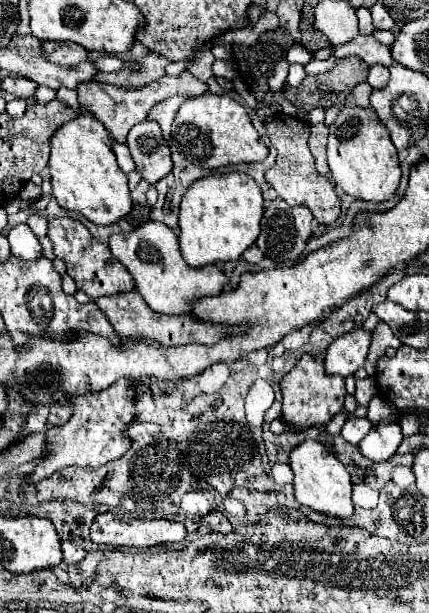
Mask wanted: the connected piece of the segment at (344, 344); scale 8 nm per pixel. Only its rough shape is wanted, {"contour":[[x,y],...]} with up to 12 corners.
{"contour":[[371,333],[337,337],[327,347],[325,373],[341,377],[363,367]]}

